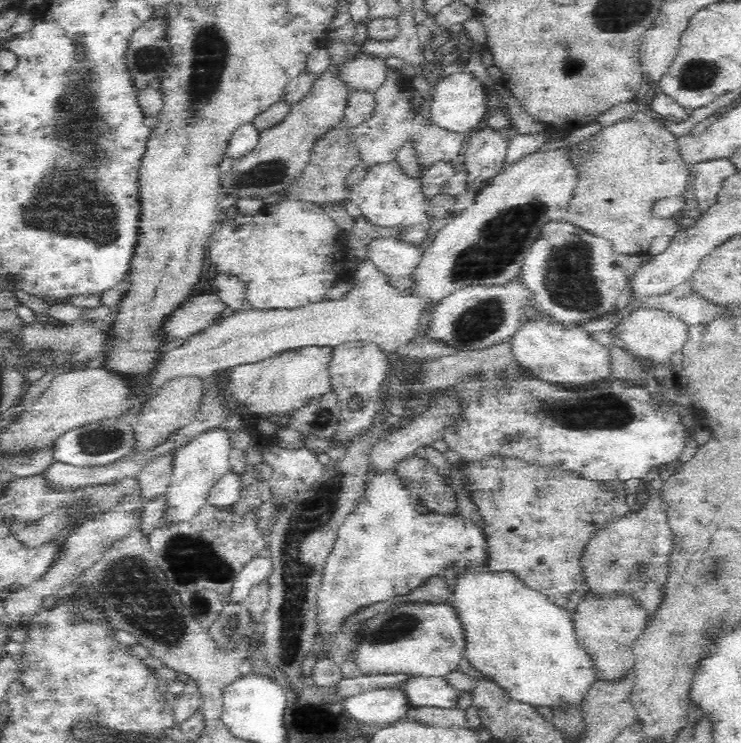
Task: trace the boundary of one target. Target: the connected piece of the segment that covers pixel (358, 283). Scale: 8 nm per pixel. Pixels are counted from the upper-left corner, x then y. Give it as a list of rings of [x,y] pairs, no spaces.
[[[369,255],[362,258],[362,262],[353,272],[355,286],[345,294],[343,299],[315,302],[298,306],[293,309],[248,309],[236,311],[233,315],[221,319],[210,325],[206,330],[187,338],[186,342],[162,356],[160,368],[149,389],[148,398],[152,397],[158,386],[172,378],[197,377],[208,381],[217,371],[230,369],[244,364],[255,364],[280,355],[284,351],[299,349],[305,346],[336,346],[342,342],[352,342],[354,339],[375,342],[386,353],[399,351],[404,343],[414,335],[418,326],[419,311],[422,310],[422,301],[414,297],[412,291],[396,291],[388,287],[389,280],[378,267],[369,259]]]

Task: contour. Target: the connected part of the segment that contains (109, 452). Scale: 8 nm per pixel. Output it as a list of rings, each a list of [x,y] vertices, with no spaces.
[[[124,416],[118,419],[90,422],[59,436],[50,448],[53,461],[84,467],[101,467],[120,461],[132,446],[133,427],[125,422]]]

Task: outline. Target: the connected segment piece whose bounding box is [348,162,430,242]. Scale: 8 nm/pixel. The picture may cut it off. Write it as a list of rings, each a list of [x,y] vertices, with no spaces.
[[[396,162],[375,165],[366,173],[365,180],[360,185],[348,191],[348,198],[359,206],[361,216],[372,224],[378,226],[405,224],[409,229],[402,239],[406,242],[418,242],[429,228],[429,224],[424,221],[426,220],[424,208],[429,206],[430,202],[424,201],[418,179],[410,179],[402,174]]]

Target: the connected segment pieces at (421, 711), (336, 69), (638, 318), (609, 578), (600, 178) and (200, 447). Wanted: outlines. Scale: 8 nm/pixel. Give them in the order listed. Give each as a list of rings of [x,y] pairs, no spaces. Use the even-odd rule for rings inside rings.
[[[411,705],[403,718],[430,726],[468,726],[465,711],[457,708]]]
[[[356,52],[346,60],[331,64],[332,79],[340,81],[350,91],[378,90],[386,74],[387,65],[383,59]]]
[[[653,308],[630,310],[629,316],[614,329],[622,347],[638,358],[649,359],[652,364],[664,364],[678,352],[684,350],[689,338],[688,326],[672,313]]]
[[[650,495],[647,505],[609,522],[586,547],[583,565],[589,590],[596,594],[624,592],[633,595],[650,613],[662,598],[660,588],[666,582],[666,562],[670,554],[670,527],[666,524],[663,502]],[[660,578],[660,580],[658,580]]]
[[[637,112],[633,118],[625,118],[611,126],[604,127],[590,140],[576,144],[576,147],[600,147],[600,152],[592,158],[578,158],[579,181],[574,189],[568,212],[563,220],[594,236],[606,238],[612,243],[614,252],[619,254],[643,254],[652,240],[660,234],[675,236],[682,230],[676,218],[659,218],[653,214],[656,201],[680,196],[686,190],[688,166],[679,161],[676,136],[669,132],[659,120],[648,114]]]
[[[213,428],[192,439],[188,444],[182,445],[175,452],[173,471],[170,482],[163,494],[166,497],[166,510],[164,510],[160,525],[162,528],[173,527],[183,522],[191,521],[206,503],[212,486],[228,472],[228,454],[231,450],[230,441],[225,430]]]

